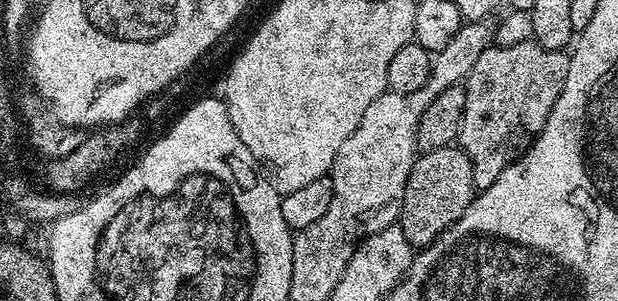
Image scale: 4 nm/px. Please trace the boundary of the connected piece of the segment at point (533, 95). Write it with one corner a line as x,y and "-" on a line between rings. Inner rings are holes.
532,39
519,42
519,46
491,46
479,54
475,66
471,66
471,74
466,76
463,87
467,94
467,106
463,110
463,122
459,126
456,143
471,158
471,174
473,187
480,190
491,186
507,166
511,166
521,158
533,145
533,139
541,133
559,94
563,90
563,82
567,82
570,53
565,50
547,50

